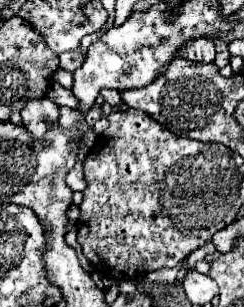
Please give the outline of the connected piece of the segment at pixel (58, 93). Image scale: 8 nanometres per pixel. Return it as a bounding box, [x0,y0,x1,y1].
[46,82,78,108]

